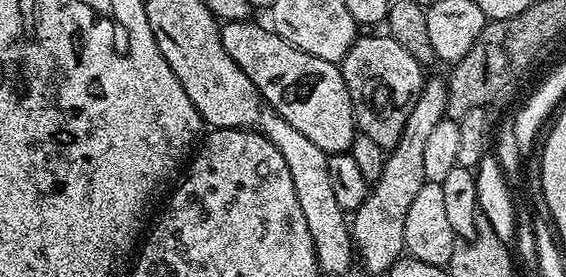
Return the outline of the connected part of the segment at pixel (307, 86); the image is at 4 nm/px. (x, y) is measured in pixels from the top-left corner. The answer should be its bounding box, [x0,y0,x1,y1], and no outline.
[221,21,358,156]

